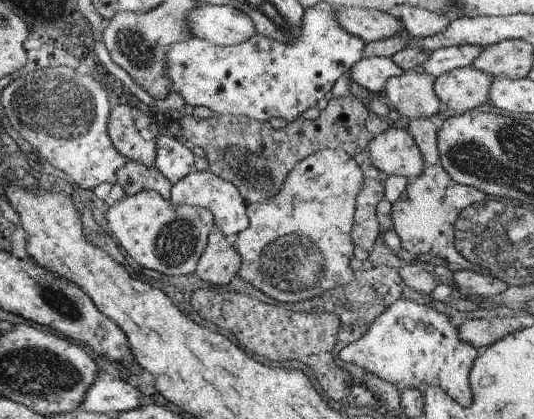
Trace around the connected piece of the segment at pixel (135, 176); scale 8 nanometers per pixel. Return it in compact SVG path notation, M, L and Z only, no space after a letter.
M129 160L117 170L116 176L127 196L134 196L143 190L155 190L166 200L171 199L172 183L154 165L147 167Z

